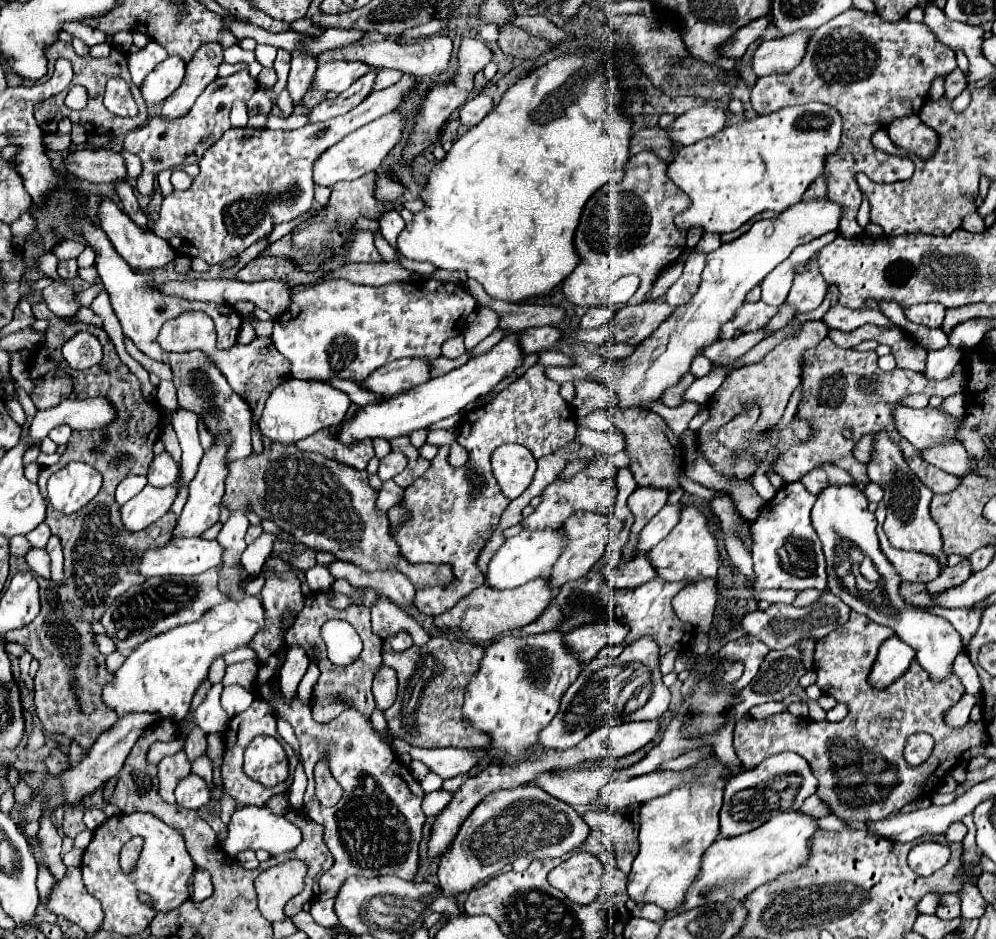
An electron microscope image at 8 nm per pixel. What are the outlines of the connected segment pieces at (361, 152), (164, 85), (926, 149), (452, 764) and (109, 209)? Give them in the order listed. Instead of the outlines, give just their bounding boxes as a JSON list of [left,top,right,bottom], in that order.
[[314,111,406,187],[140,55,186,105],[888,115,940,161],[392,737,478,779],[100,201,174,271]]

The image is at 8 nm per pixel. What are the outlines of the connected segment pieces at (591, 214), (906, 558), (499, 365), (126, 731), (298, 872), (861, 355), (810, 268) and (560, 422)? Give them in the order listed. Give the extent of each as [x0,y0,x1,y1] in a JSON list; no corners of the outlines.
[[562,151,692,307],[876,501,942,583],[338,333,526,443],[62,713,158,803],[254,859,308,921],[776,337,966,495],[784,253,828,317],[392,365,576,617]]

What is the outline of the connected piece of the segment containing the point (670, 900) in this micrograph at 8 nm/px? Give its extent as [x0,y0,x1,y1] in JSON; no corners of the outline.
[628,781,724,913]

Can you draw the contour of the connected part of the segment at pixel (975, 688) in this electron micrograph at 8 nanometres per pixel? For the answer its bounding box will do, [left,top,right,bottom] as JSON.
[954,653,980,699]

